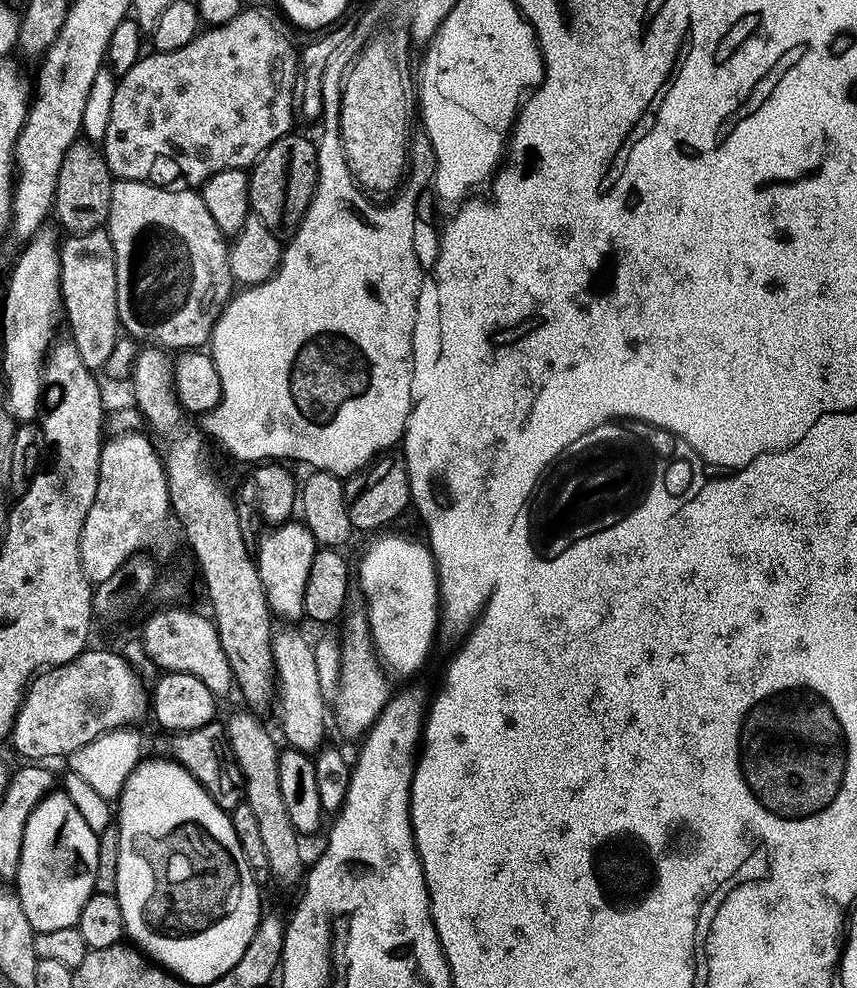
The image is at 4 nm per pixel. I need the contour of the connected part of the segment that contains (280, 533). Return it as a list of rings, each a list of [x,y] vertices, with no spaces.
[[[303,522],[278,524],[267,529],[268,532],[254,548],[254,559],[258,578],[262,578],[264,593],[273,617],[284,619],[284,622],[296,622],[304,616],[304,595],[306,594],[306,578],[310,578],[310,562],[314,562],[314,554],[318,545],[314,534]]]

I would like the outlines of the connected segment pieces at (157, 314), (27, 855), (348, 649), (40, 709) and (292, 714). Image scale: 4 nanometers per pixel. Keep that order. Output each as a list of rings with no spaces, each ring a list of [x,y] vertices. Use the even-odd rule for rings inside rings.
[[[116,180],[110,190],[106,231],[114,246],[118,274],[118,318],[125,333],[165,350],[200,350],[212,339],[212,328],[234,292],[228,265],[229,241],[206,210],[199,191],[159,188],[156,184]]]
[[[53,790],[34,806],[22,838],[20,865],[14,881],[22,910],[36,932],[75,928],[82,906],[96,891],[98,874],[97,829],[88,825],[80,808],[64,792]]]
[[[351,612],[347,613],[343,621],[348,633],[340,640],[340,685],[336,688],[336,720],[346,735],[360,738],[376,721],[380,709],[388,705],[389,692],[388,680],[384,677],[385,669],[372,646],[372,633],[368,631],[365,613]],[[376,695],[380,695],[377,700]],[[352,700],[357,704],[353,712]]]
[[[85,650],[70,662],[49,666],[32,677],[16,719],[12,722],[10,741],[16,752],[28,762],[48,762],[51,756],[68,758],[72,752],[86,746],[104,732],[127,729],[139,725],[139,720],[149,719],[149,693],[136,684],[137,673],[133,671],[123,655],[112,652]]]
[[[284,626],[284,629],[277,631],[272,638],[272,667],[274,669],[274,696],[278,701],[280,700],[280,728],[284,731],[284,736],[288,739],[287,743],[291,745],[291,747],[296,748],[299,752],[306,752],[309,754],[315,753],[317,749],[321,747],[325,743],[324,740],[324,692],[320,689],[320,668],[316,665],[316,652],[314,649],[308,645],[308,640],[303,636],[300,632],[295,632],[295,627],[292,626]]]

